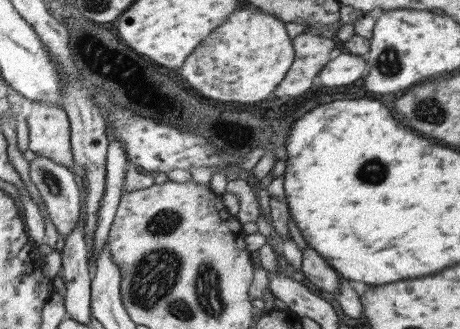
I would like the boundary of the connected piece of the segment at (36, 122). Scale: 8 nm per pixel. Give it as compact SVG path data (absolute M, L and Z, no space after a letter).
M38 101L25 102L24 107L27 149L69 169L73 165L73 155L69 146L69 121L64 109Z

